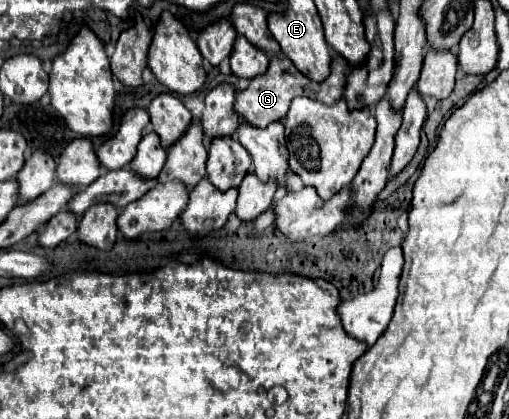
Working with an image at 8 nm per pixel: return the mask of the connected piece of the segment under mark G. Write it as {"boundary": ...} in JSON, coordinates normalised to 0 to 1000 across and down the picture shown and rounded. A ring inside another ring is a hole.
{"boundary":[[[658,129],[642,191],[619,196],[619,191],[603,191],[603,181],[587,177],[587,167],[560,134],[532,134],[525,172],[517,172],[517,181],[501,181],[501,191],[493,191],[489,210],[466,224],[462,267],[477,286],[493,291],[497,301],[521,305],[525,296],[560,282],[560,272],[568,263],[568,248],[572,248],[572,239],[580,229],[607,229],[607,234],[623,234],[623,239],[631,239],[639,248],[654,248],[674,229],[674,210],[682,200],[682,177],[678,177],[682,162],[686,162],[682,143],[674,134],[666,134],[666,129]]]}

